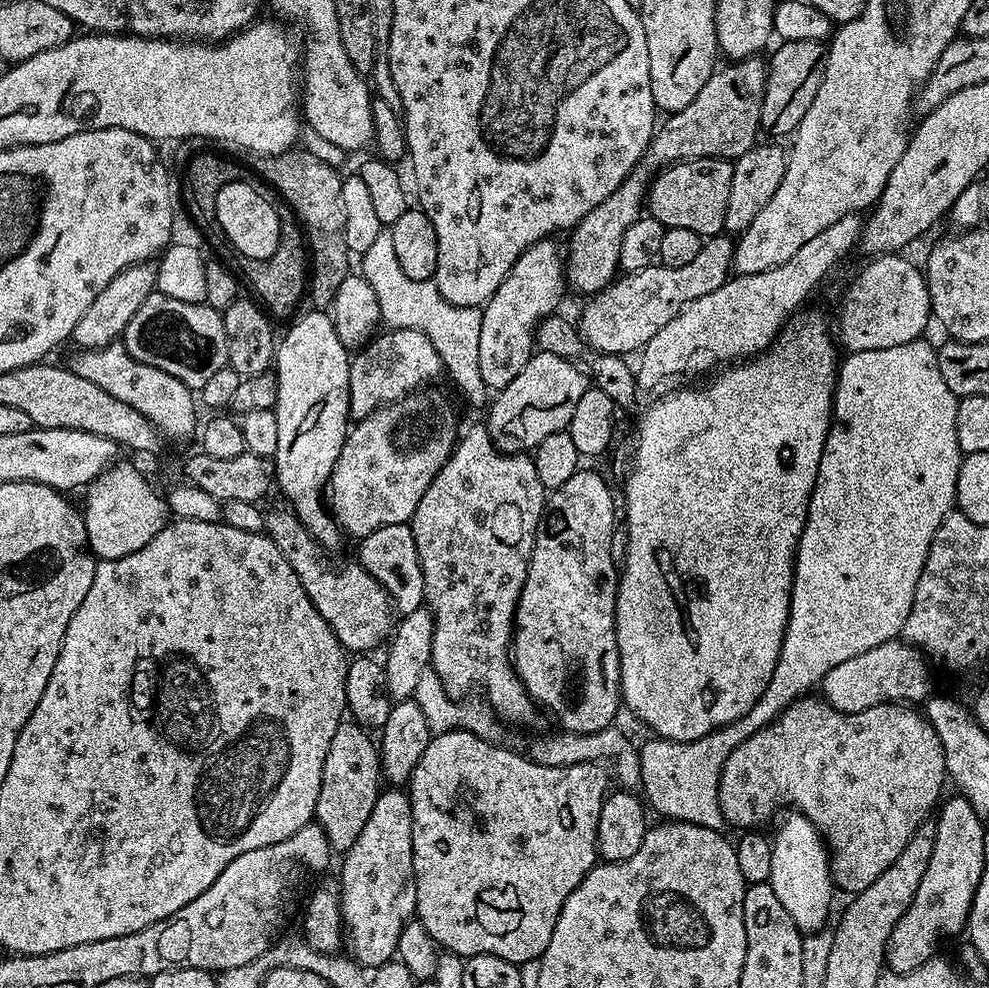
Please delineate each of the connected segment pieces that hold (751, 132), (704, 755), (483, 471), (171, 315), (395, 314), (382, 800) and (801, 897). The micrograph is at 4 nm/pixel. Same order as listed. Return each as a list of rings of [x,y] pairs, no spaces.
[[[759,55],[749,56],[746,60],[728,62],[717,67],[712,73],[712,77],[698,90],[698,98],[690,102],[682,110],[671,113],[668,120],[659,125],[652,133],[652,141],[648,144],[644,152],[644,159],[637,164],[634,171],[606,198],[606,202],[598,202],[590,214],[583,216],[571,229],[572,241],[566,244],[566,280],[580,292],[595,294],[601,292],[617,279],[620,268],[620,251],[622,250],[622,238],[626,235],[626,230],[634,226],[634,222],[639,218],[646,208],[646,197],[650,181],[656,173],[674,164],[679,164],[681,160],[699,160],[702,156],[713,156],[719,160],[730,160],[735,162],[739,156],[746,154],[758,143],[761,135],[760,115],[762,114],[762,102],[764,101],[764,81],[768,79],[768,65]]]
[[[921,338],[919,340],[915,340],[914,342],[906,342],[906,346],[890,346],[887,350],[862,350],[861,352],[848,352],[847,355],[839,361],[838,371],[836,373],[836,396],[832,400],[832,425],[828,428],[828,437],[826,438],[826,446],[822,450],[822,462],[818,462],[818,478],[814,482],[814,490],[812,491],[812,497],[810,498],[810,502],[808,503],[808,513],[806,514],[806,522],[804,523],[804,529],[802,530],[802,538],[798,542],[798,546],[796,547],[796,569],[794,570],[794,574],[792,575],[792,593],[790,594],[790,610],[788,611],[788,625],[786,626],[786,630],[784,631],[784,637],[782,638],[782,650],[778,654],[778,666],[774,666],[774,674],[770,674],[770,682],[766,686],[766,690],[762,694],[762,698],[758,698],[758,702],[754,702],[754,706],[748,713],[745,714],[742,718],[738,718],[732,724],[727,724],[726,726],[722,726],[721,728],[716,728],[710,734],[706,734],[702,738],[698,738],[697,740],[687,740],[686,742],[678,742],[677,740],[661,740],[659,738],[651,738],[652,740],[648,740],[644,745],[640,748],[640,756],[632,744],[631,740],[617,727],[617,725],[611,724],[608,725],[601,731],[592,732],[590,735],[578,735],[575,732],[564,732],[563,734],[559,734],[560,736],[552,737],[548,736],[545,740],[532,740],[528,744],[528,749],[526,749],[526,755],[528,759],[533,760],[534,762],[538,762],[542,766],[554,766],[558,762],[571,762],[574,764],[586,764],[593,763],[594,761],[602,762],[604,758],[608,758],[613,760],[614,762],[614,770],[612,769],[613,779],[616,780],[619,784],[617,784],[621,789],[625,791],[635,791],[639,789],[639,785],[641,784],[644,787],[644,792],[642,791],[643,799],[646,801],[647,807],[651,809],[653,813],[656,812],[660,815],[660,818],[663,818],[668,822],[679,822],[681,824],[697,824],[698,826],[706,826],[707,828],[715,828],[717,830],[723,829],[725,827],[726,821],[724,819],[724,815],[722,814],[722,806],[718,802],[718,786],[720,785],[720,775],[722,774],[722,766],[726,762],[726,758],[730,758],[730,754],[739,746],[742,742],[746,742],[746,738],[750,738],[751,736],[756,735],[757,732],[760,732],[765,728],[768,724],[772,723],[773,720],[776,719],[777,716],[780,715],[781,712],[784,711],[788,705],[793,704],[795,700],[799,700],[801,696],[811,693],[813,689],[817,687],[820,683],[820,679],[824,677],[830,670],[834,670],[834,666],[839,666],[840,663],[846,662],[849,658],[858,658],[858,654],[866,654],[866,650],[874,650],[874,646],[882,646],[882,642],[890,642],[891,640],[897,639],[903,633],[904,623],[906,622],[906,618],[910,614],[910,606],[914,602],[914,590],[918,586],[918,578],[922,574],[922,570],[924,569],[924,563],[926,562],[926,558],[928,557],[928,547],[930,546],[930,542],[934,538],[934,534],[938,530],[938,526],[941,522],[948,517],[948,513],[953,511],[954,505],[956,503],[956,487],[958,486],[958,470],[960,469],[960,462],[962,459],[962,453],[960,447],[958,446],[958,426],[956,425],[956,419],[958,418],[958,410],[956,409],[956,401],[958,397],[953,394],[950,390],[950,386],[946,386],[946,381],[942,378],[942,370],[938,370],[938,358],[936,357],[937,349],[935,347],[931,348],[930,345],[927,344],[927,339]]]
[[[483,423],[476,424],[468,433],[461,435],[457,439],[456,446],[452,450],[448,461],[438,470],[434,482],[422,494],[422,502],[414,510],[412,519],[412,533],[414,534],[414,544],[418,546],[418,558],[422,566],[422,578],[424,579],[424,603],[429,612],[432,613],[434,622],[434,638],[432,639],[432,662],[431,668],[438,674],[442,686],[453,698],[464,698],[475,688],[484,688],[483,695],[487,703],[492,705],[492,711],[504,722],[511,724],[532,724],[536,720],[538,705],[532,699],[526,686],[520,681],[520,675],[516,673],[516,666],[512,663],[512,638],[514,635],[514,625],[516,623],[516,607],[518,598],[522,594],[522,586],[526,582],[528,565],[532,563],[532,548],[536,545],[536,527],[540,525],[540,518],[544,515],[544,505],[546,503],[546,489],[542,482],[538,482],[538,470],[534,470],[534,462],[531,455],[523,452],[500,452],[492,445],[492,439],[487,427]]]
[[[154,294],[146,298],[146,302],[138,306],[138,314],[130,318],[122,343],[130,358],[174,374],[178,382],[193,390],[206,386],[213,374],[228,367],[224,318],[221,309],[211,308],[207,302],[178,302],[178,298]]]
[[[382,230],[378,238],[374,238],[370,250],[362,253],[361,260],[364,261],[361,262],[359,271],[364,280],[370,282],[370,287],[378,298],[381,321],[389,329],[405,328],[426,334],[426,338],[434,342],[434,350],[438,350],[443,367],[460,387],[460,392],[468,399],[469,406],[483,409],[489,403],[490,390],[486,382],[482,382],[482,373],[478,367],[478,338],[482,335],[481,309],[454,306],[446,302],[446,298],[442,298],[432,280],[409,278],[402,271],[402,266],[398,266],[391,231]]]
[[[388,786],[381,791],[380,797],[374,802],[374,810],[370,810],[370,818],[366,818],[366,826],[362,826],[362,834],[354,842],[354,846],[348,848],[343,853],[342,860],[344,865],[340,868],[340,884],[338,891],[340,893],[340,919],[344,922],[343,943],[346,945],[348,952],[353,961],[363,964],[370,969],[377,969],[380,965],[385,964],[387,960],[396,956],[396,947],[398,946],[398,934],[407,926],[409,920],[416,916],[416,879],[414,878],[414,842],[412,841],[412,803],[408,797],[407,791],[401,790],[396,786]]]
[[[789,811],[789,816],[780,824],[776,836],[771,837],[770,878],[768,885],[774,890],[778,902],[782,902],[786,914],[794,918],[801,934],[818,932],[825,927],[832,912],[832,865],[830,853],[820,835],[820,829],[807,820],[801,812]]]

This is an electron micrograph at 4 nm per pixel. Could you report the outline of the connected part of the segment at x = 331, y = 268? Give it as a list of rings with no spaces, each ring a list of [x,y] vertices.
[[[303,150],[280,152],[277,156],[265,156],[260,160],[260,172],[280,191],[280,196],[289,204],[291,215],[295,216],[305,237],[310,253],[310,279],[306,289],[307,295],[312,296],[311,307],[316,310],[331,309],[332,299],[338,294],[338,286],[349,276],[348,259],[350,253],[344,241],[346,226],[346,206],[342,206],[342,186],[344,181],[341,173],[334,166],[326,166],[314,154]]]

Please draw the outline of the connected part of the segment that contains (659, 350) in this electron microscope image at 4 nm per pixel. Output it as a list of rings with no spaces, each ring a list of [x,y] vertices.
[[[854,212],[846,214],[846,218],[838,218],[834,226],[826,226],[822,234],[810,238],[810,242],[806,242],[806,246],[801,246],[786,262],[782,262],[782,266],[774,270],[762,270],[762,274],[733,275],[722,286],[718,286],[718,290],[710,290],[710,294],[690,302],[690,306],[686,306],[686,310],[682,310],[678,318],[670,318],[670,322],[666,322],[666,326],[662,326],[662,330],[658,330],[658,334],[654,334],[654,338],[650,338],[650,342],[646,342],[646,346],[639,353],[638,359],[644,367],[645,378],[660,380],[663,376],[680,376],[683,372],[692,372],[695,368],[704,372],[707,368],[728,366],[733,362],[760,355],[779,336],[780,329],[788,323],[790,314],[801,311],[800,303],[823,282],[824,275],[852,247],[855,249],[859,245],[861,231],[861,217]]]

